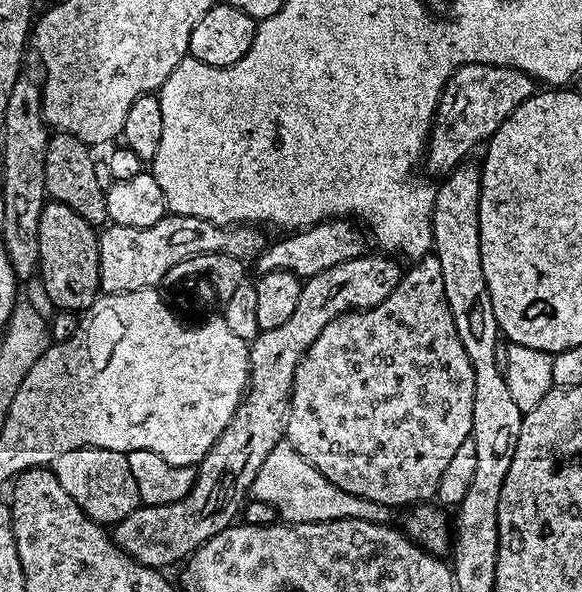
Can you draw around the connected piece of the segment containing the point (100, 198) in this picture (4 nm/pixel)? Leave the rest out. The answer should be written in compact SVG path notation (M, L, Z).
M53 132L48 139L44 159L44 191L51 200L78 211L94 227L100 227L108 221L104 189L98 185L94 167L97 158L93 150L82 139L69 133Z

